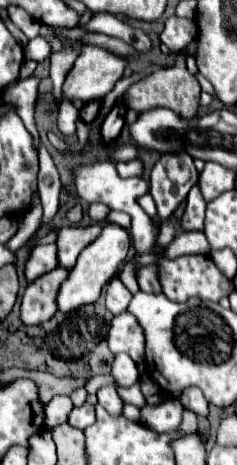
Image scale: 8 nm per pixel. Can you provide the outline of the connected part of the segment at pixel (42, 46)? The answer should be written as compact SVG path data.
M33 38L33 40L29 40L29 44L24 47L25 58L29 58L29 60L35 60L35 62L43 62L45 58L49 58L49 54L51 54L51 48L49 48L49 44L43 40L43 38Z

